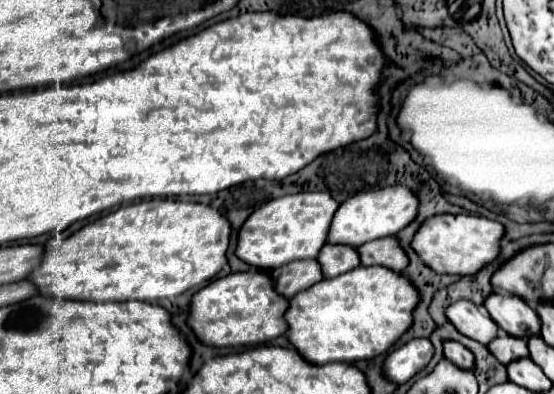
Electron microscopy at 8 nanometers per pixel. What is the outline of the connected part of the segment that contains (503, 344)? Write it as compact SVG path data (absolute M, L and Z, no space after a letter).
M499 333L489 345L487 349L503 363L511 363L515 359L521 359L521 357L529 357L529 349L527 349L527 339L519 339L519 337L513 337L513 335L507 335L507 333Z

